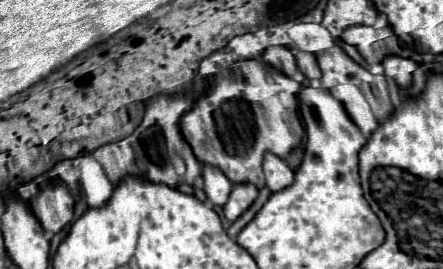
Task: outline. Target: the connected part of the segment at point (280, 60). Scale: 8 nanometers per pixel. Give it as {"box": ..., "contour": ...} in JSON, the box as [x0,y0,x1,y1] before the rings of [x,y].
{"box":[263,47,297,77],"contour":[[[267,47],[263,53],[263,59],[275,69],[279,69],[281,73],[285,73],[287,77],[293,77],[297,73],[295,57],[287,47]]]}

